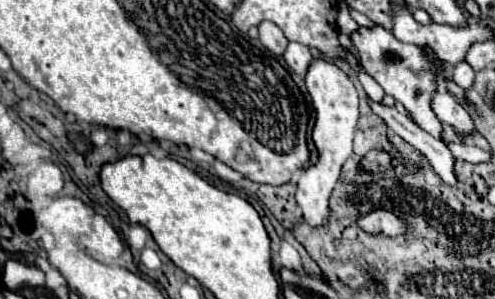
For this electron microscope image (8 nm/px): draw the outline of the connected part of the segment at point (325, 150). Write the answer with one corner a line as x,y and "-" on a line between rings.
324,57
312,61
308,73
306,73
306,89
312,101
312,107
316,111
316,121
312,127
312,141
318,151
318,163
306,167
298,179
296,187
296,201
302,209
302,217
310,225
324,225
328,221
328,199
330,193
340,177
342,163
352,153
352,137
356,131
358,121
358,95
350,79
342,69
336,67
336,63
326,61

